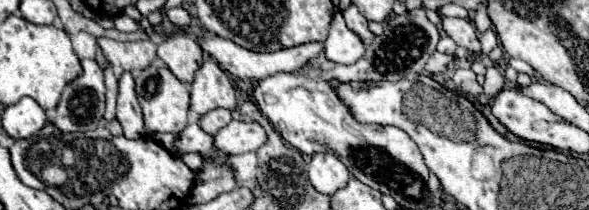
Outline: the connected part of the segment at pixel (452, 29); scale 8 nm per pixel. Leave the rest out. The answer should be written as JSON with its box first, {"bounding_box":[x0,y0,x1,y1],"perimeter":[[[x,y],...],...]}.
{"bounding_box":[442,18,480,58],"perimeter":[[[442,18],[442,30],[460,46],[466,46],[474,52],[474,58],[480,56],[480,42],[476,36],[476,26],[464,18]]]}

